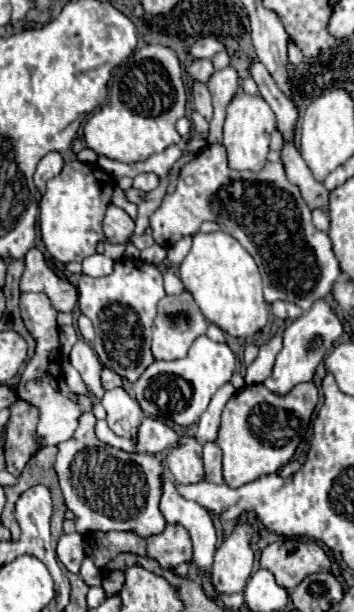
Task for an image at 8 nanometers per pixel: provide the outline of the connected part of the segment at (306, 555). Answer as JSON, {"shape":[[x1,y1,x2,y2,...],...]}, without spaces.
{"shape":[[283,538,261,552,261,568,273,572,277,584,287,590,293,590,307,574,327,572,329,566,329,556,315,542]]}

